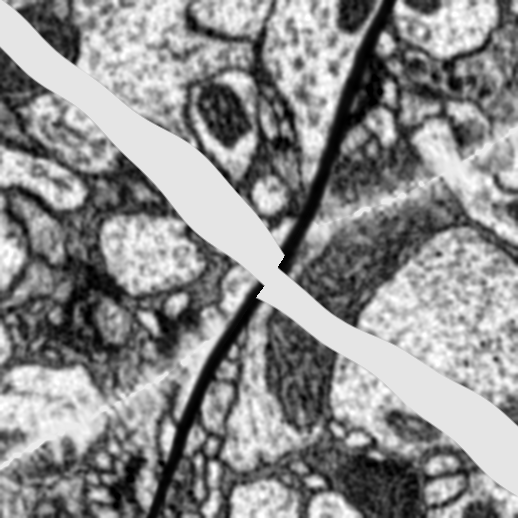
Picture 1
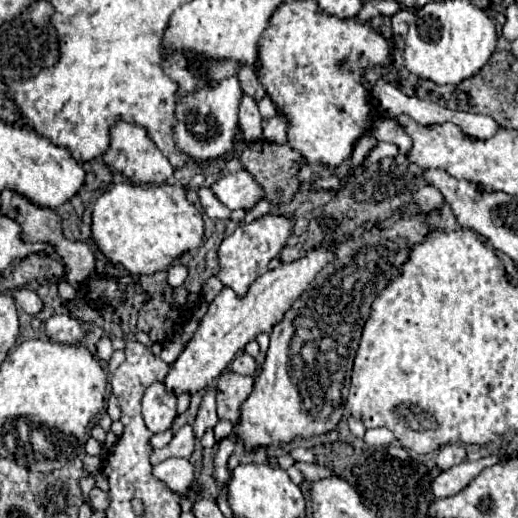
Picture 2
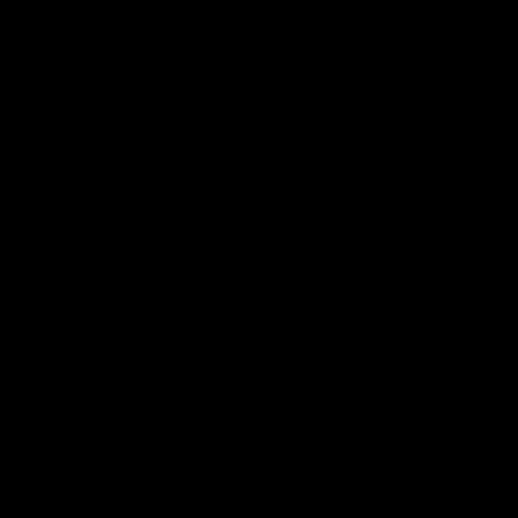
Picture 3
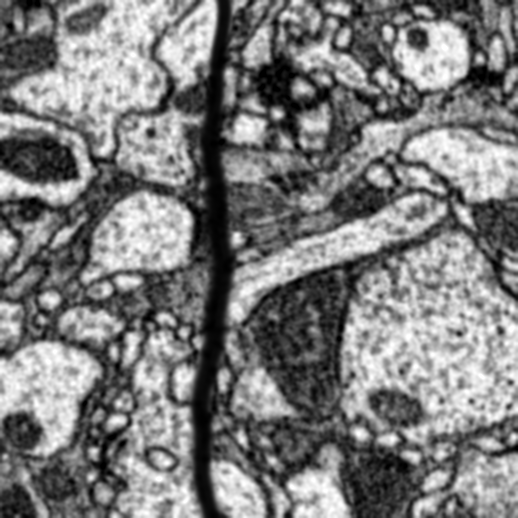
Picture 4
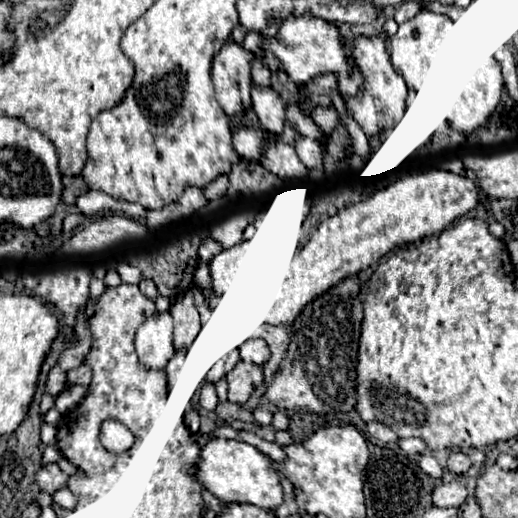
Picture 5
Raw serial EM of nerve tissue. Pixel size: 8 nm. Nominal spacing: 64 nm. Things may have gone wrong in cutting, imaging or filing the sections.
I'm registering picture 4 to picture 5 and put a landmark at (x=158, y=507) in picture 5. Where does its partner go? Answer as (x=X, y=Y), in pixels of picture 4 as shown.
(x=185, y=511)

